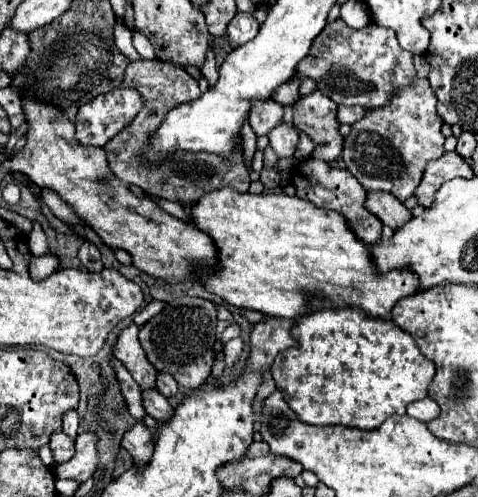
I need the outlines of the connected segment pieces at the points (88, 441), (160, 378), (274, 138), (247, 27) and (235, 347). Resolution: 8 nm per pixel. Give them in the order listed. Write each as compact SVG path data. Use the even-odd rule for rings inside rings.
M88 431L88 433L82 433L76 437L76 455L58 465L54 469L56 477L64 477L64 479L76 479L76 481L86 481L92 477L92 473L96 471L96 465L98 465L98 451L96 451L96 433Z
M158 373L156 375L156 389L164 395L164 397L170 397L178 391L178 383L168 375L168 373Z
M286 123L276 125L272 133L268 133L270 147L276 151L278 157L294 157L296 143L298 143L298 131Z
M238 11L234 19L228 23L228 35L236 47L248 43L252 37L256 37L256 33L258 33L258 23L250 13Z
M232 339L232 341L228 341L226 343L226 347L224 347L224 351L226 351L226 367L232 367L232 363L238 359L238 355L240 355L240 351L242 351L242 341L240 339Z

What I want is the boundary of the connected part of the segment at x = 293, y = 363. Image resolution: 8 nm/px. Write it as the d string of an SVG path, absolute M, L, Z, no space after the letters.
M352 307L318 309L302 315L294 325L292 335L296 337L298 347L286 349L274 359L272 379L276 381L276 389L284 391L284 399L302 423L344 425L372 431L394 413L404 415L408 403L428 395L428 385L434 377L434 363L420 353L414 337L400 329L392 319L368 317Z

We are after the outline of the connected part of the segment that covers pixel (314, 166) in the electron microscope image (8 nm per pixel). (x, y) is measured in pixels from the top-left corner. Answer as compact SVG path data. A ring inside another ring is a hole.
M310 157L310 159L302 159L296 167L292 167L290 183L296 187L296 195L300 199L308 199L316 207L332 209L332 211L344 215L348 227L356 233L356 237L360 237L360 241L364 241L364 245L374 245L380 241L382 223L378 217L374 217L372 213L366 211L366 207L364 207L366 191L356 181L356 177L352 173L348 173L346 169L338 169L338 167L332 167L320 159ZM310 179L312 179L312 183L310 183Z

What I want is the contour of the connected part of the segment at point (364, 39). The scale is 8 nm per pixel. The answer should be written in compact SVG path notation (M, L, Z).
M336 19L334 23L326 23L320 37L316 37L308 57L296 67L294 79L314 79L316 89L326 97L332 97L338 105L376 109L388 103L392 89L410 85L414 75L412 53L400 49L392 29L384 29L376 23L370 23L364 29L348 29L344 21Z

